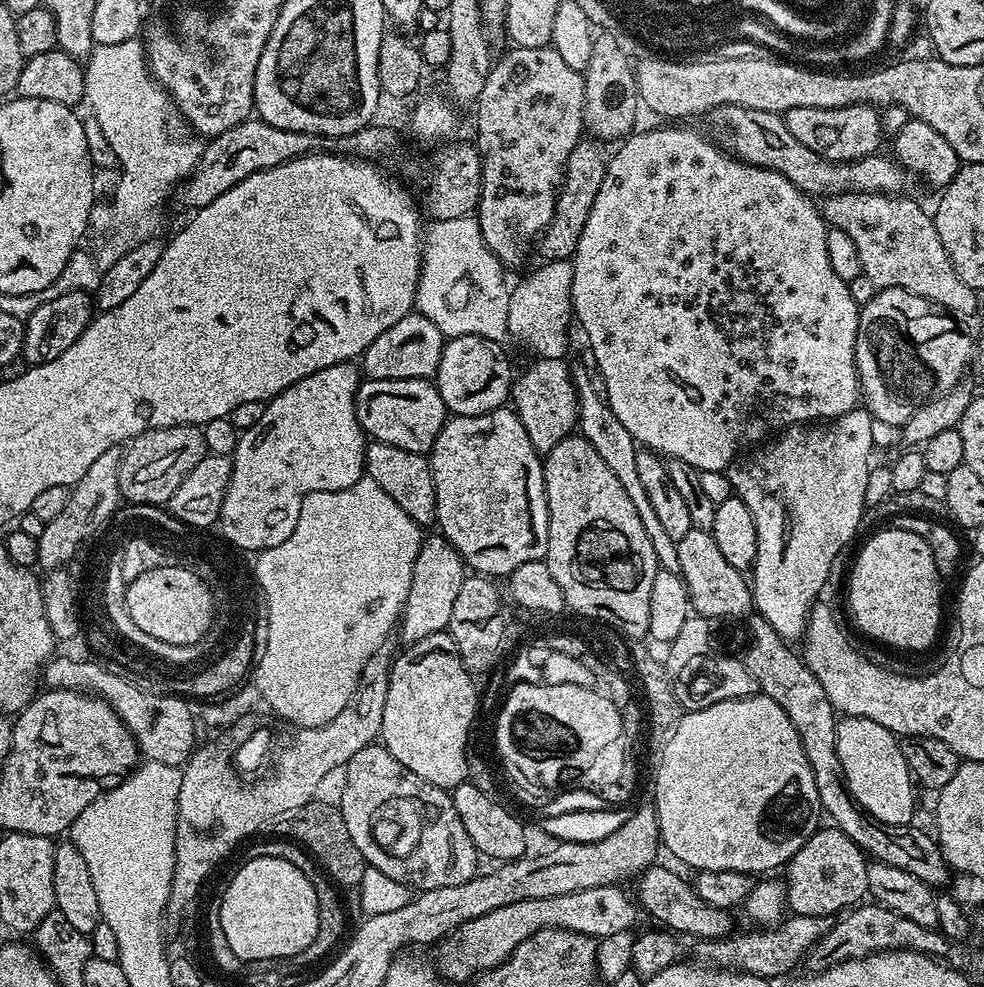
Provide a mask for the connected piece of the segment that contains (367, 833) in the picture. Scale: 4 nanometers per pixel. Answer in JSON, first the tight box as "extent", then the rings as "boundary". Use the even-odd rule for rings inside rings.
{"extent":[338,743,478,892],"boundary":[[[383,743],[367,744],[358,750],[342,775],[344,789],[340,792],[338,807],[346,822],[346,830],[350,830],[350,838],[354,838],[354,846],[362,850],[367,867],[376,868],[386,874],[386,878],[394,878],[394,882],[402,882],[409,889],[420,892],[442,886],[462,886],[462,882],[477,875],[478,853],[474,842],[470,842],[470,834],[466,834],[466,826],[462,826],[462,818],[458,818],[458,810],[454,810],[451,795],[445,789],[426,782],[426,778],[418,778],[414,770],[406,770],[406,766],[402,766],[402,762],[398,762]]]}

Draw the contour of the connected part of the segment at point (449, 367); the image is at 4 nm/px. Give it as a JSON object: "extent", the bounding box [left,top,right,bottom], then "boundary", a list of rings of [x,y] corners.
{"extent":[434,336,514,416],"boundary":[[[453,336],[445,343],[434,383],[452,416],[486,414],[509,403],[514,371],[504,346],[501,341],[481,336]]]}

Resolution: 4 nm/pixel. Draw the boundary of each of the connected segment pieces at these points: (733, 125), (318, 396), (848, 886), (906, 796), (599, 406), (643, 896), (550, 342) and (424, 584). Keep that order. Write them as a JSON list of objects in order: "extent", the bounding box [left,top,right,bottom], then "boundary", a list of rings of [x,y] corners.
[{"extent":[706,106,910,198],"boundary":[[[718,106],[707,113],[706,119],[708,119],[709,126],[712,127],[713,133],[711,132],[711,135],[714,137],[715,143],[719,144],[725,152],[747,164],[782,174],[791,184],[797,184],[803,192],[807,192],[813,198],[818,198],[820,194],[824,196],[846,191],[900,194],[905,191],[904,183],[910,178],[903,165],[891,155],[888,157],[873,154],[861,160],[827,160],[822,158],[818,154],[814,154],[814,150],[810,150],[810,146],[802,146],[802,142],[798,142],[798,138],[794,138],[794,134],[790,134],[783,115],[778,112],[750,110],[742,106]]]},{"extent":[220,362,366,551],"boundary":[[[352,362],[335,364],[326,370],[318,370],[306,378],[294,382],[294,386],[282,390],[282,394],[278,394],[273,400],[267,401],[264,405],[264,413],[261,420],[256,425],[250,426],[250,430],[240,433],[240,440],[236,444],[236,451],[230,457],[232,462],[230,486],[226,486],[226,498],[222,502],[222,510],[220,511],[225,531],[228,531],[229,535],[234,537],[236,545],[265,551],[266,548],[278,546],[278,542],[286,542],[286,538],[290,538],[294,526],[298,526],[298,510],[302,510],[302,502],[311,492],[346,490],[358,483],[359,480],[365,479],[364,449],[366,447],[366,434],[360,429],[360,423],[356,417],[356,391],[360,389],[361,383],[361,369]]]},{"extent":[786,826,868,918],"boundary":[[[835,826],[817,828],[786,865],[788,908],[797,916],[832,918],[859,905],[868,896],[868,866],[864,851],[850,842],[842,830]]]},{"extent":[836,715,917,824],"boundary":[[[841,715],[836,722],[836,753],[846,774],[849,794],[872,819],[883,824],[913,823],[917,789],[895,732],[870,722],[870,718]]]},{"extent":[571,363,679,572],"boundary":[[[575,363],[571,365],[571,370],[578,398],[579,435],[583,436],[586,442],[590,442],[590,446],[594,446],[594,450],[598,450],[598,455],[602,457],[602,462],[606,462],[610,475],[618,478],[618,482],[622,482],[622,486],[626,486],[626,495],[630,497],[630,502],[634,502],[634,510],[638,510],[638,518],[641,519],[642,526],[645,527],[646,534],[649,535],[650,542],[653,543],[657,565],[665,572],[679,572],[676,540],[670,538],[666,530],[663,529],[662,522],[659,521],[658,514],[655,513],[638,475],[636,439],[630,434],[630,430],[626,430],[626,426],[622,426],[622,422],[618,422],[618,414],[614,414],[614,410],[602,395],[601,389],[597,385],[596,388],[592,385],[593,373],[591,371],[588,373],[582,365]]]},{"extent":[638,867,733,940],"boundary":[[[660,867],[647,868],[638,877],[638,883],[640,883],[639,907],[643,911],[645,908],[657,920],[655,922],[657,925],[676,934],[685,932],[686,935],[692,936],[691,938],[703,938],[705,940],[718,940],[733,935],[733,913],[729,909],[710,906],[710,902],[702,902],[702,898],[698,898],[695,887],[689,881],[687,884],[678,873]]]},{"extent":[506,260,574,359],"boundary":[[[550,260],[541,263],[541,268],[533,270],[529,276],[521,278],[517,284],[511,285],[508,297],[510,298],[510,310],[506,321],[506,332],[509,337],[517,336],[528,343],[528,348],[539,359],[550,358],[565,359],[568,352],[568,327],[573,327],[574,313],[572,311],[572,265],[568,260]]]},{"extent":[398,534,466,645],"boundary":[[[439,534],[428,535],[421,541],[418,557],[415,558],[414,571],[411,575],[410,592],[400,614],[398,621],[398,636],[405,645],[418,642],[422,638],[430,638],[430,634],[438,634],[447,629],[450,622],[451,611],[454,610],[455,599],[462,588],[462,582],[466,575],[466,565],[461,556],[444,536]]]}]

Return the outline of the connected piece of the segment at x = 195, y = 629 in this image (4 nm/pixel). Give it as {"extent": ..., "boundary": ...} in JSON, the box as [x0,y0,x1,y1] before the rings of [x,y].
{"extent":[125,566,214,644],"boundary":[[[162,566],[161,569],[149,570],[130,582],[125,594],[126,606],[130,617],[143,633],[164,643],[196,644],[214,621],[206,615],[206,594],[204,586],[197,582],[183,567]]]}

